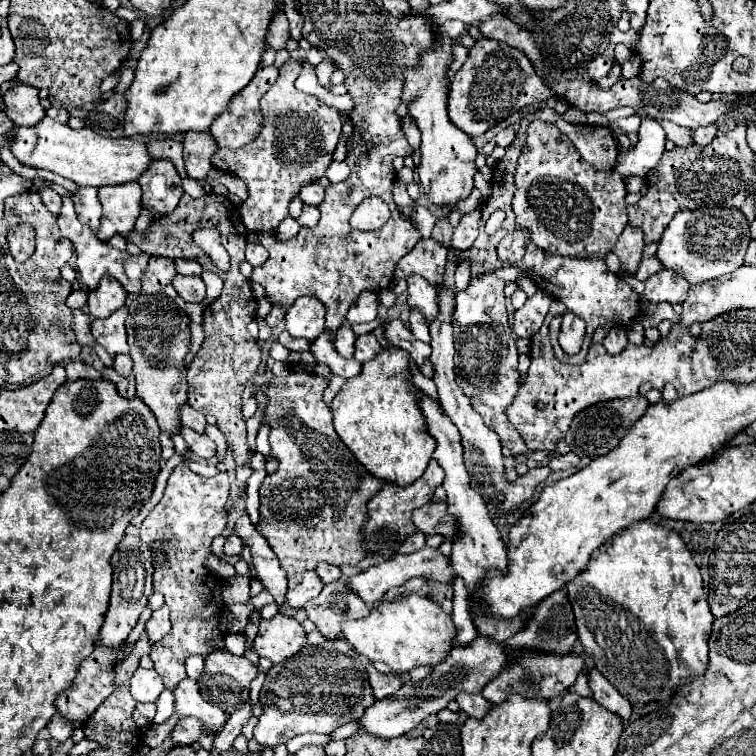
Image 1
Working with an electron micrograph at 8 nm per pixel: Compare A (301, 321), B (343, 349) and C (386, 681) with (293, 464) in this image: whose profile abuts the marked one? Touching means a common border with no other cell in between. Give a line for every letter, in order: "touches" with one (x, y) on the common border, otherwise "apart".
A: apart
B: apart
C: apart

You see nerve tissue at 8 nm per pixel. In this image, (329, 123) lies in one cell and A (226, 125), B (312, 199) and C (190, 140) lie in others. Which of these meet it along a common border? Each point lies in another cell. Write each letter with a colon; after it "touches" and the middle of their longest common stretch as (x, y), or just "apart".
A: touches (261, 120)
B: touches (305, 185)
C: touches (210, 158)

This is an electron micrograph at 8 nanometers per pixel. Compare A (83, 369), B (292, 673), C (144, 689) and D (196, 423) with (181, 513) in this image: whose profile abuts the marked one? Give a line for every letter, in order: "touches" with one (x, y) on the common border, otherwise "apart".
A: apart
B: apart
C: touches (160, 676)
D: apart

